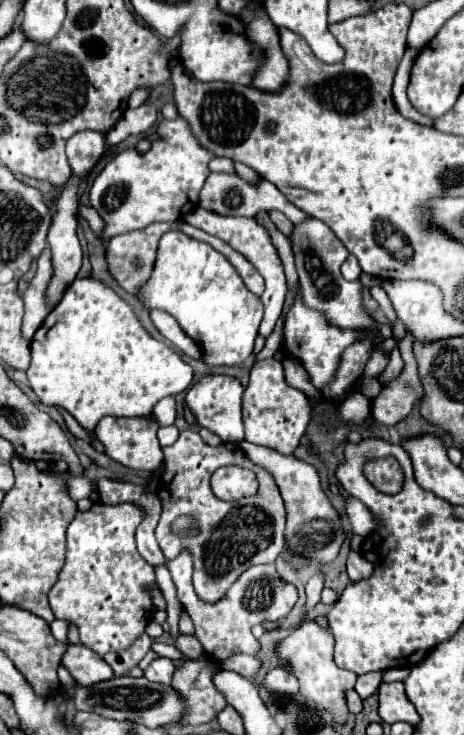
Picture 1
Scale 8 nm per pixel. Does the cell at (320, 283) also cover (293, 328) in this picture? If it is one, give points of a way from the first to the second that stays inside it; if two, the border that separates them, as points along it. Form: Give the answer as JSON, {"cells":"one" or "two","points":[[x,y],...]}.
{"cells":"two","points":[[298,287],[301,288],[304,304],[317,309],[317,311],[325,312],[329,323],[339,326],[340,329],[369,330]]}

